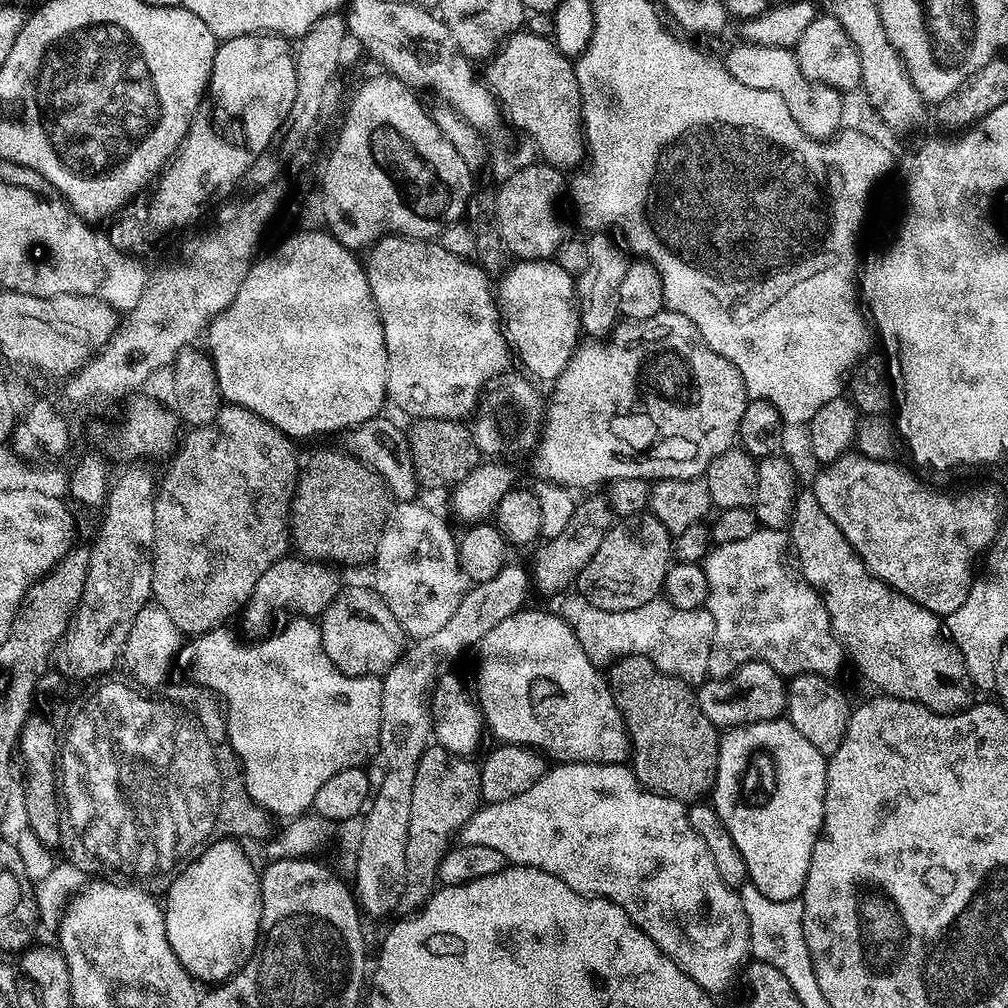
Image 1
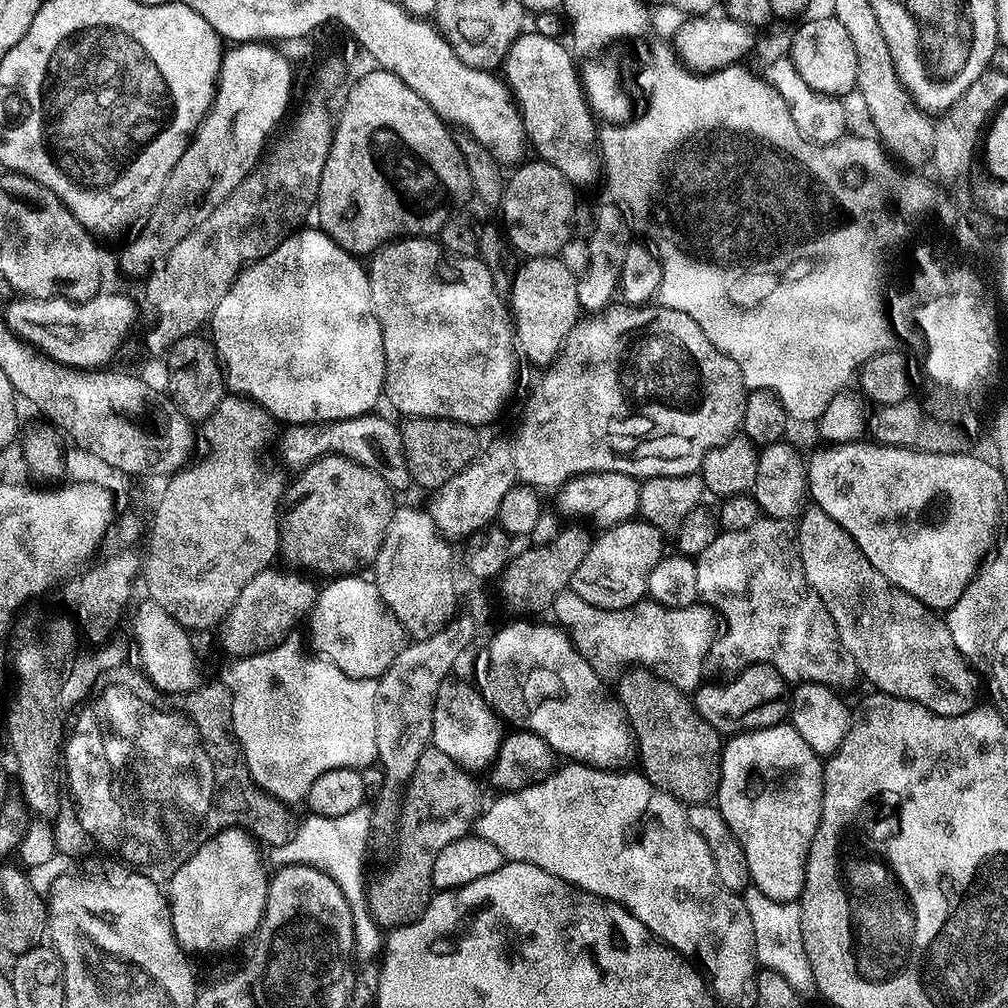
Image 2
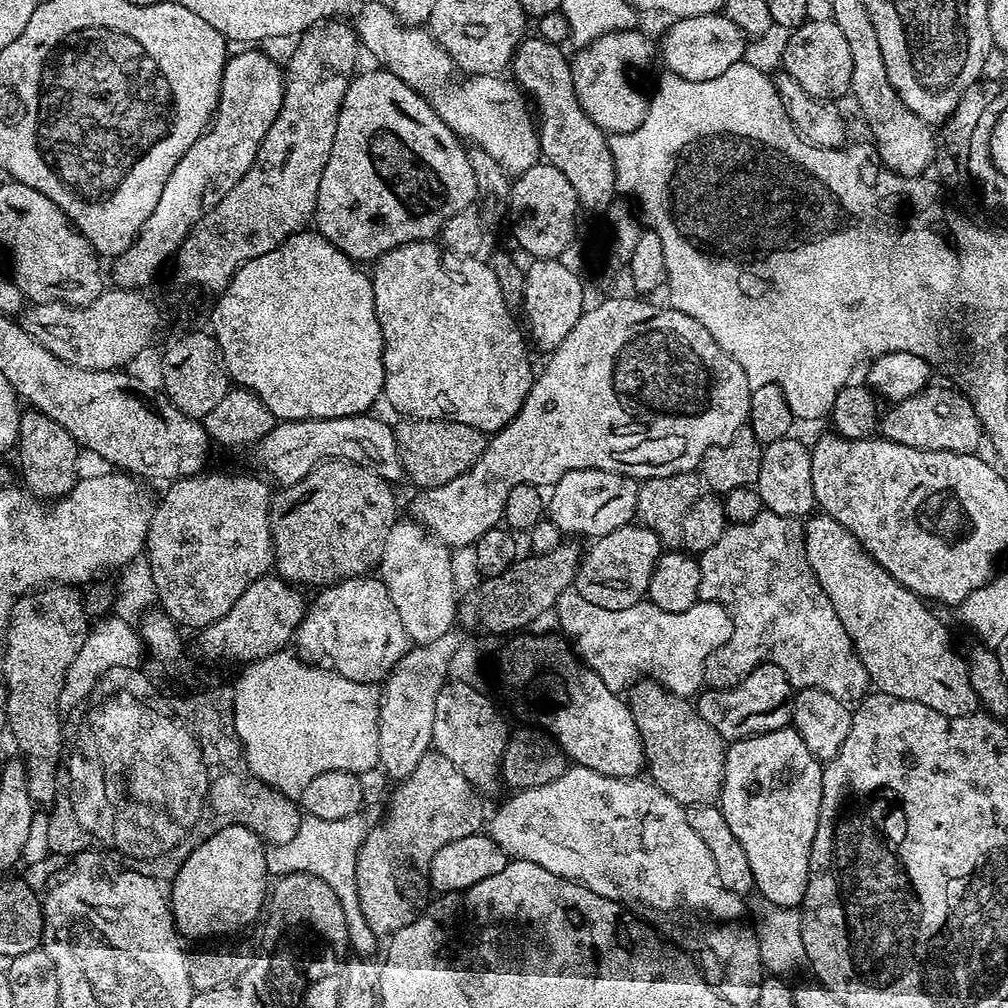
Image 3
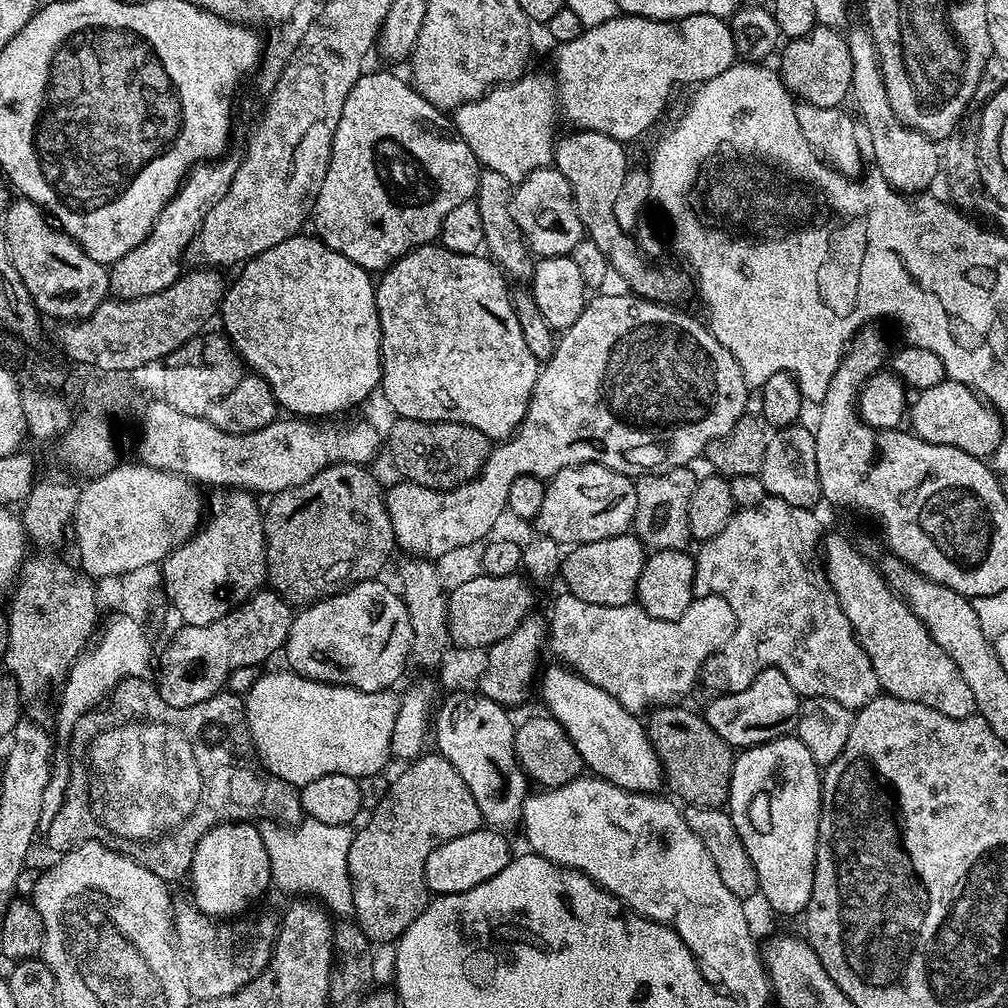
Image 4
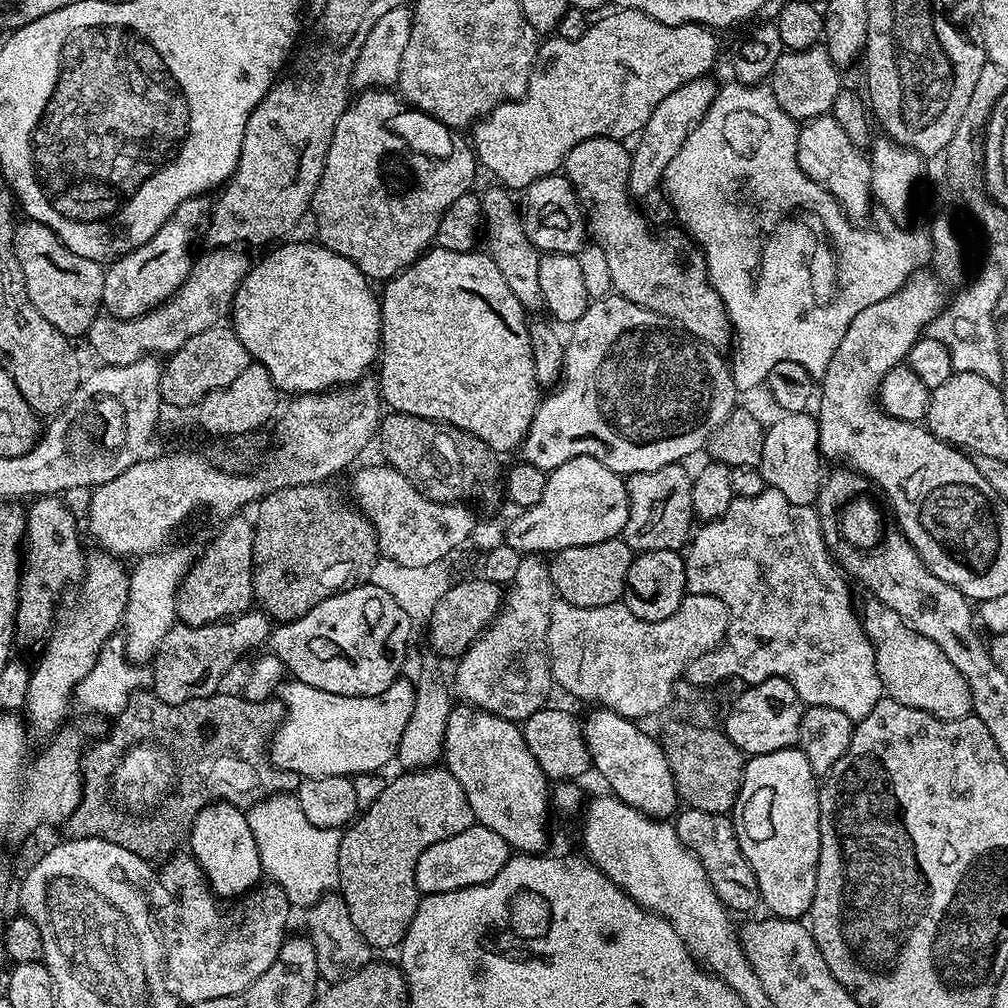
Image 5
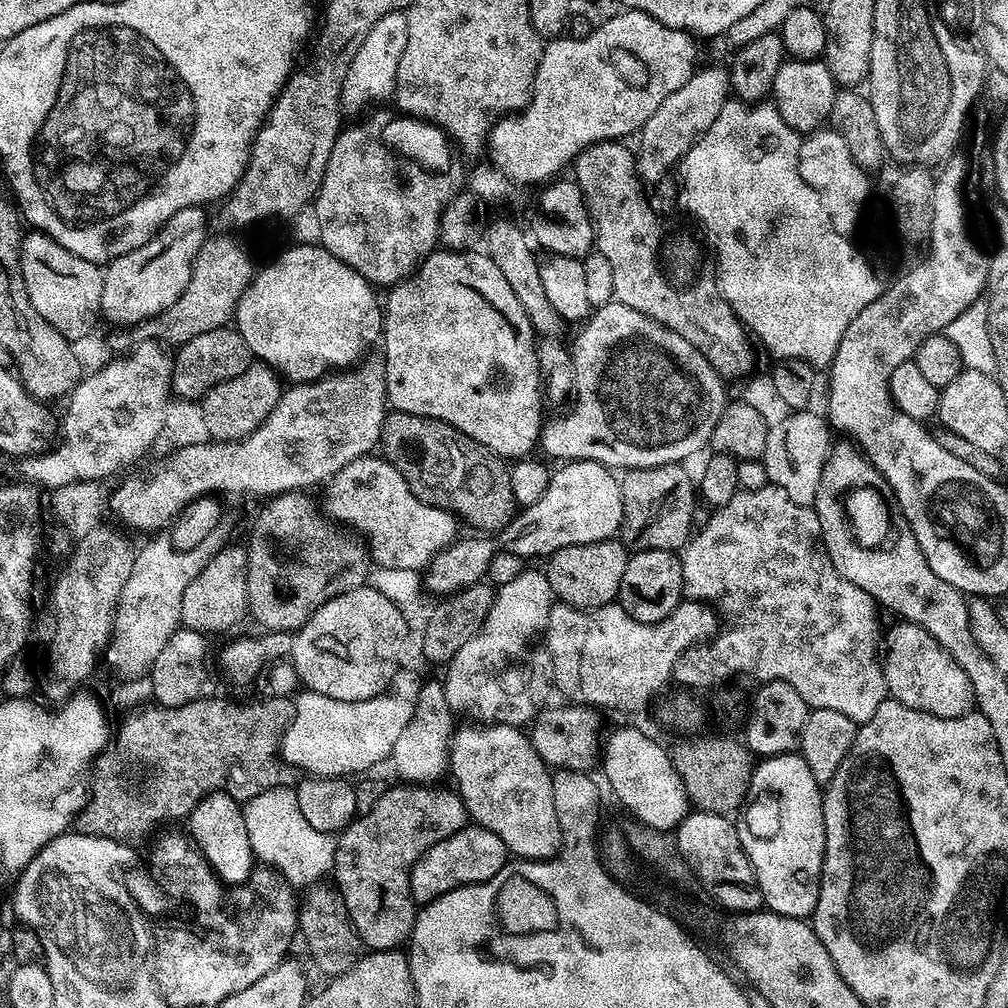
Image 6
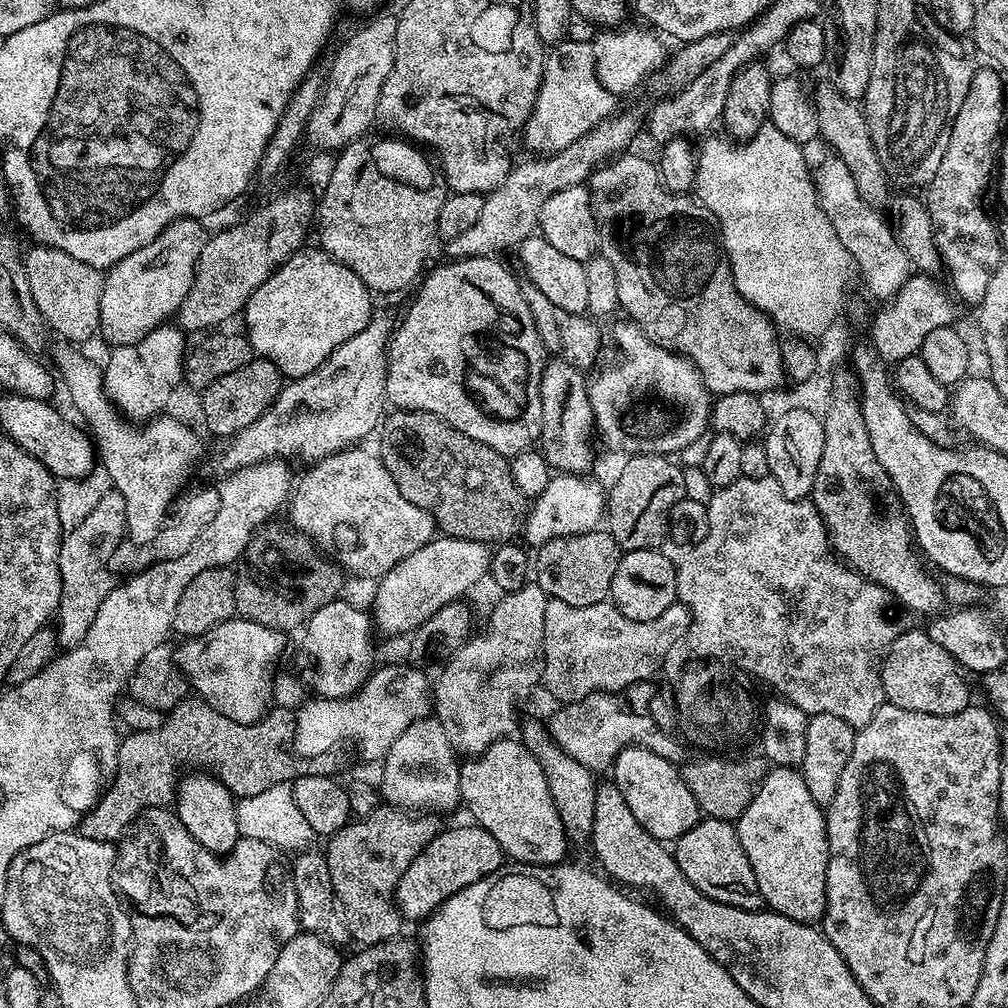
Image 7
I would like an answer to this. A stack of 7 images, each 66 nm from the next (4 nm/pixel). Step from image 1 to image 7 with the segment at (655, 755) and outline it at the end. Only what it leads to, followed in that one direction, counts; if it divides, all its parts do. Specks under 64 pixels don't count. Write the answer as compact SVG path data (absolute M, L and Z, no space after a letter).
M703 754L689 760L680 768L680 777L686 782L694 802L698 802L701 813L713 820L739 820L740 815L750 806L760 784L768 776L770 764L763 755L740 756L731 760L726 754Z

